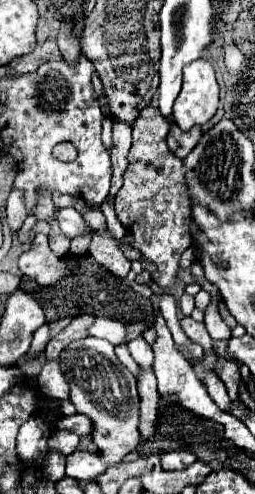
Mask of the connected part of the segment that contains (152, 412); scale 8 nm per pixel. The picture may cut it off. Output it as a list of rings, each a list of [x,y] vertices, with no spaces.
[[[143,370],[137,376],[137,390],[139,390],[139,406],[141,406],[141,416],[139,416],[139,432],[143,438],[151,438],[155,434],[155,422],[157,422],[157,402],[159,402],[159,392],[157,392],[157,382],[153,370]]]

